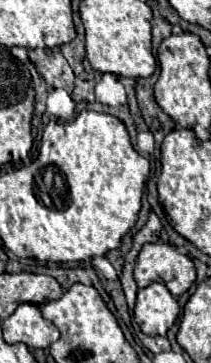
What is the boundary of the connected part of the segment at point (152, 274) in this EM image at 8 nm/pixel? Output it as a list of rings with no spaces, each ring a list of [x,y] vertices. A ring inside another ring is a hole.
[[[145,243],[135,263],[135,281],[141,289],[159,281],[177,297],[195,283],[195,265],[169,243]]]

